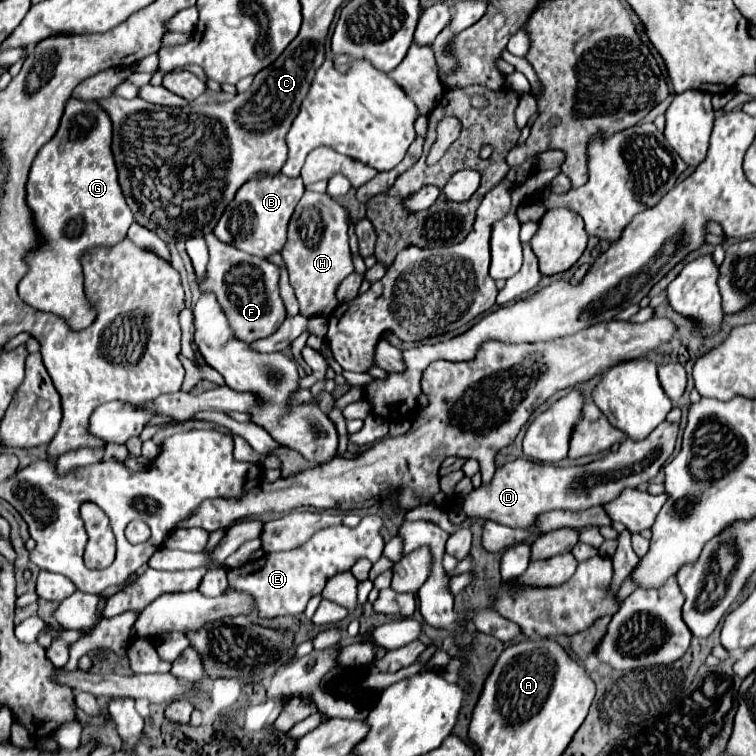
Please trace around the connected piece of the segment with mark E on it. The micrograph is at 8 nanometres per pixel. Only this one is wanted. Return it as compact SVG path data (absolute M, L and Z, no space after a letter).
M366 515L354 529L344 525L334 525L320 529L306 541L304 545L280 551L280 553L266 553L262 559L248 561L242 567L228 569L228 583L238 591L246 591L254 597L260 617L278 617L278 615L298 615L306 609L310 597L322 593L326 581L336 573L350 571L352 565L366 557L372 563L380 559L384 549L382 531L382 517Z

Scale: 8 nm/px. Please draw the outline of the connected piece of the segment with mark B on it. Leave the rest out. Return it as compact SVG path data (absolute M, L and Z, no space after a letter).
M282 173L274 177L260 177L260 181L248 181L242 185L234 197L234 201L226 207L222 213L214 235L222 243L230 243L240 251L246 251L250 255L258 255L262 259L280 253L286 245L286 233L288 233L288 221L292 217L294 207L298 205L300 197L304 193L304 183L300 177L290 179Z

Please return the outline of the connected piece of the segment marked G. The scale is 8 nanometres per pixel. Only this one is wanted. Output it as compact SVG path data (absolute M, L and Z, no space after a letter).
M72 97L66 103L58 133L38 151L26 185L26 201L40 229L42 245L36 253L30 253L30 271L20 281L18 293L24 303L62 317L74 331L90 327L96 319L96 311L88 303L82 287L82 253L98 245L116 245L134 223L118 185L110 143L112 125L108 113L98 101Z

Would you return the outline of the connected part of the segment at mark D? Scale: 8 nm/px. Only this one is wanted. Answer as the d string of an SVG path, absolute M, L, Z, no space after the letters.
M664 421L644 441L622 441L616 453L608 453L582 467L556 467L534 463L528 459L514 459L498 467L492 481L474 489L464 499L464 513L470 517L496 521L512 529L532 529L536 517L554 509L582 511L594 505L604 505L620 495L622 489L636 489L658 475L660 467L674 453L678 423Z

